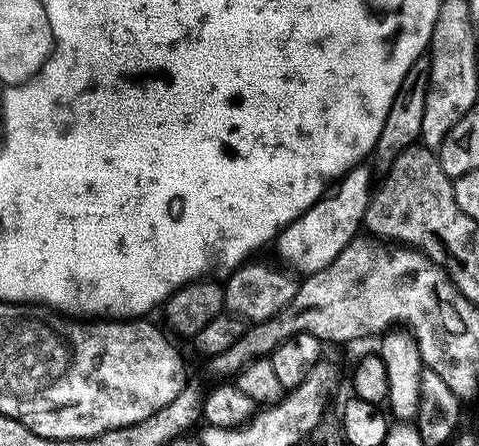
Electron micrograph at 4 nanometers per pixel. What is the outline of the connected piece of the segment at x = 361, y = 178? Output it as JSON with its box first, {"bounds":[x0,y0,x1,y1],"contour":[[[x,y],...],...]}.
{"bounds":[275,164,375,275],"contour":[[[364,164],[356,165],[336,182],[337,190],[334,193],[332,190],[315,202],[302,217],[286,225],[277,234],[275,246],[282,257],[294,265],[292,268],[298,274],[308,275],[327,267],[337,258],[339,251],[343,251],[343,247],[347,247],[347,243],[351,243],[351,239],[361,232],[371,190],[375,185],[375,177],[373,181],[372,175],[365,168]]]}

